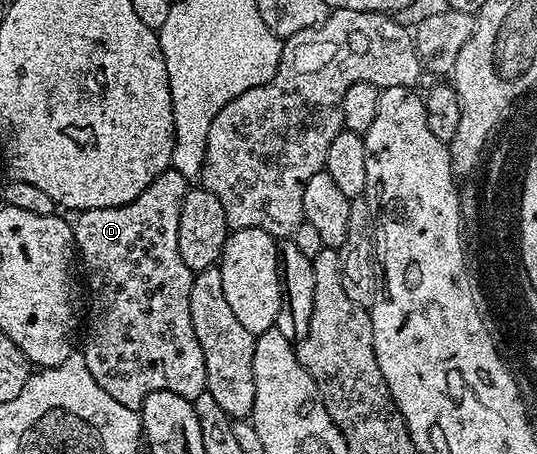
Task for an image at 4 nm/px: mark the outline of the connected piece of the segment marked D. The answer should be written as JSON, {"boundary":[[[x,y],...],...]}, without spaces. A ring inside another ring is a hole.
{"boundary":[[[169,169],[154,177],[132,203],[82,211],[74,228],[78,259],[88,270],[88,287],[92,290],[88,332],[82,348],[86,369],[90,369],[90,377],[114,401],[131,411],[139,412],[150,393],[169,391],[194,401],[206,389],[206,361],[198,337],[194,337],[194,321],[190,321],[190,285],[194,273],[182,261],[182,253],[178,253],[178,221],[182,217],[182,201],[189,190],[189,179]]]}

